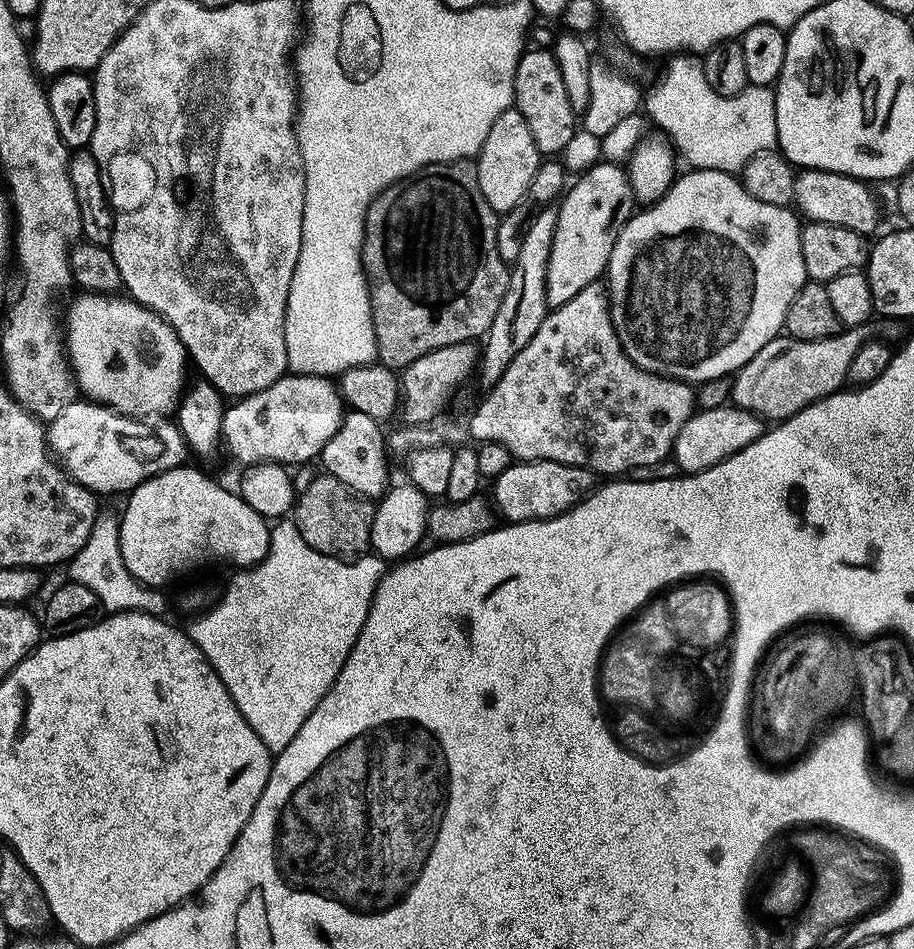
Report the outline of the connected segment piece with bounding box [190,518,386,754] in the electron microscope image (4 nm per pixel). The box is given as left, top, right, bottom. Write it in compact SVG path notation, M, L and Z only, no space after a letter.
M292 518L277 519L271 525L270 531L272 537L266 558L259 564L253 564L252 567L235 573L237 576L229 582L228 589L220 596L220 601L217 604L215 601L211 607L193 619L196 621L193 622L192 628L190 627L190 635L198 646L198 650L202 650L202 654L218 674L218 678L222 678L222 686L226 686L226 690L230 694L234 706L238 706L242 718L246 718L246 722L254 730L254 734L258 734L258 738L262 738L262 742L267 746L269 752L275 754L286 750L286 746L290 746L294 734L298 734L298 730L302 730L302 722L306 722L306 718L310 718L314 706L318 706L318 702L322 702L322 698L338 678L338 674L366 622L366 614L370 610L380 579L384 576L386 564L375 554L365 554L354 560L339 560L322 554L318 550L314 550L314 546L310 546L310 542L306 542L306 538L302 538L302 534L298 534L298 526L295 519Z

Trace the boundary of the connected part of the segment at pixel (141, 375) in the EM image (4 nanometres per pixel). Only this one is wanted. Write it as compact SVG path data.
M85 291L83 294L80 294L80 297L69 308L66 308L66 315L62 320L62 332L66 337L66 355L72 369L72 375L76 378L76 387L87 399L95 400L98 404L106 404L115 412L121 412L124 416L164 418L169 414L175 413L181 395L186 387L184 375L187 374L188 368L190 372L190 357L184 349L184 343L178 338L176 331L157 312L152 312L149 308L142 307L137 300L133 300L124 294L105 294L102 292Z

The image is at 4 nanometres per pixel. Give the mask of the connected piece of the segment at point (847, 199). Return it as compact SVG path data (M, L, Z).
M806 168L797 171L795 175L792 204L805 221L814 224L826 222L830 226L846 226L846 230L859 232L865 238L871 237L871 232L879 226L880 204L865 181L858 180L855 176L817 168Z

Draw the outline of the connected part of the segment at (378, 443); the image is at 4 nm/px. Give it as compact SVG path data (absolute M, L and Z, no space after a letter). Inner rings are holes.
M345 411L344 421L338 426L334 438L326 442L320 451L319 463L324 463L323 471L329 476L338 478L351 492L356 492L365 498L379 498L388 491L388 442L386 432L383 432L381 421L370 418L370 414Z

